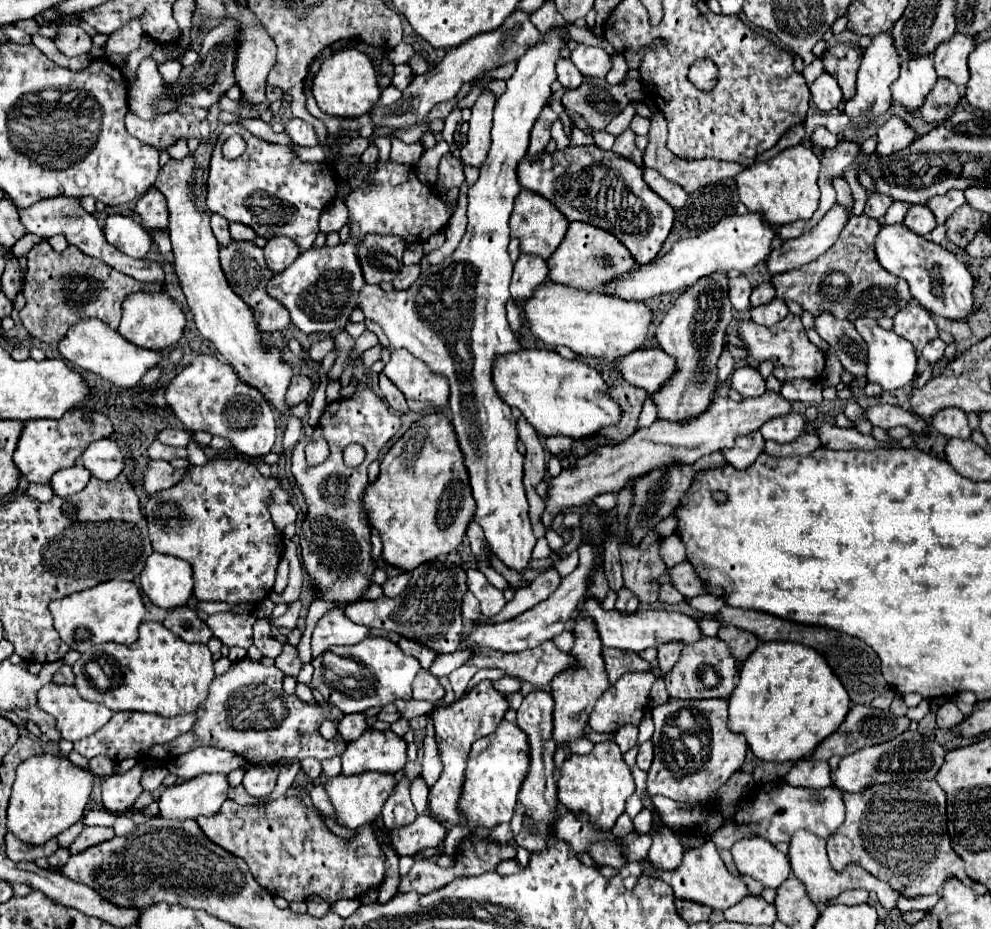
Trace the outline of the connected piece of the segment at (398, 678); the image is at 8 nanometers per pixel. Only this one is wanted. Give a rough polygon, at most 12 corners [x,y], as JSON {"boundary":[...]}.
{"boundary":[[368,636],[330,652],[366,666],[360,678],[312,686],[344,714],[412,698],[420,670],[396,642]]}

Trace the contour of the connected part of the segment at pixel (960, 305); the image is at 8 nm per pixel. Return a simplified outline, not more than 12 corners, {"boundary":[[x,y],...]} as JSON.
{"boundary":[[904,224],[882,226],[878,262],[930,314],[964,320],[974,278]]}

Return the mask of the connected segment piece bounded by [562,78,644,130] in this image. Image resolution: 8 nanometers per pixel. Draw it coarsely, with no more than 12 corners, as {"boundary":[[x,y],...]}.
{"boundary":[[584,78],[564,92],[566,110],[604,130],[630,100],[642,100],[640,80],[610,86]]}

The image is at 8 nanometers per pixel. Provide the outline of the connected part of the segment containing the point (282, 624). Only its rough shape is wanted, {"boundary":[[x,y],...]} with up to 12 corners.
{"boundary":[[300,600],[290,610],[280,618],[270,616],[274,628],[294,628],[300,612]]}

